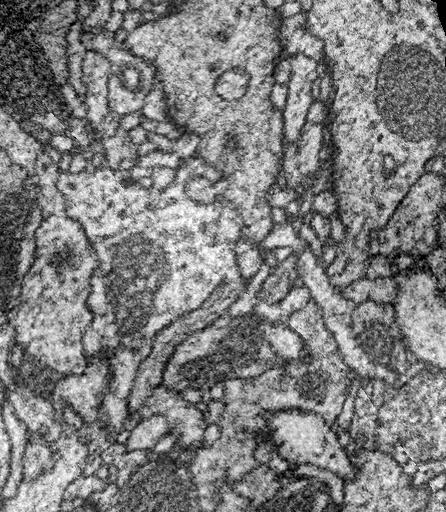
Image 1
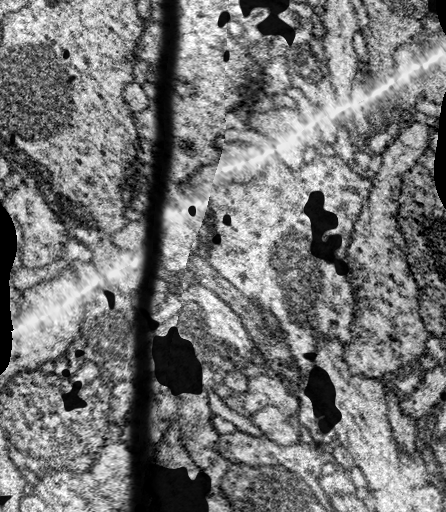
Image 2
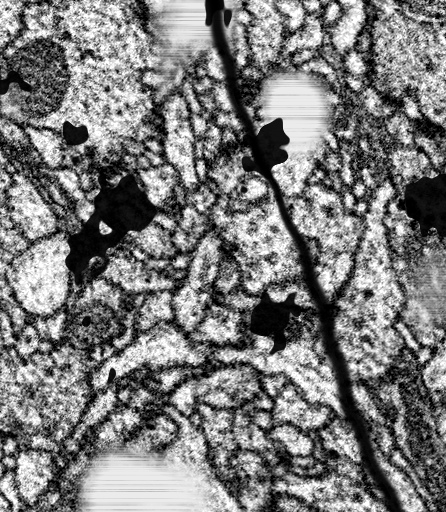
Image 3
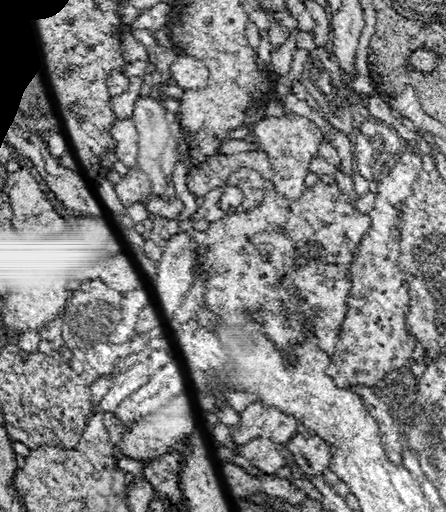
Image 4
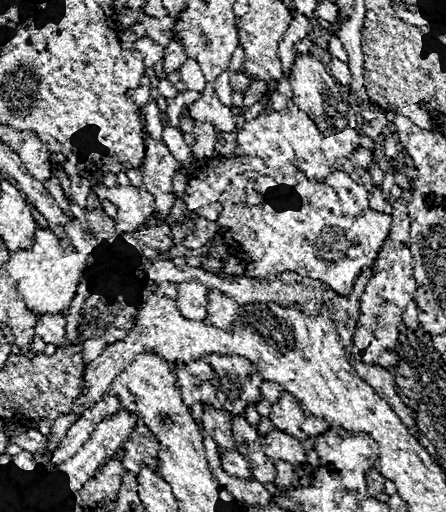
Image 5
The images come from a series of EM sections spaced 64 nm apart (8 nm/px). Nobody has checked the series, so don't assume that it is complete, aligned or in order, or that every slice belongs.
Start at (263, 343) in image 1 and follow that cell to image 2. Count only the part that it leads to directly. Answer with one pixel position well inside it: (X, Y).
(198, 319)

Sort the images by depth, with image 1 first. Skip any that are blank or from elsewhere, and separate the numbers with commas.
1, 2, 4, 3, 5

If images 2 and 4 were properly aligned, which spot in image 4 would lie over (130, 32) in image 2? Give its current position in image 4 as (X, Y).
(117, 17)

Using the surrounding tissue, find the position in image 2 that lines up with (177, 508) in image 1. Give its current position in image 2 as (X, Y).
(248, 502)

